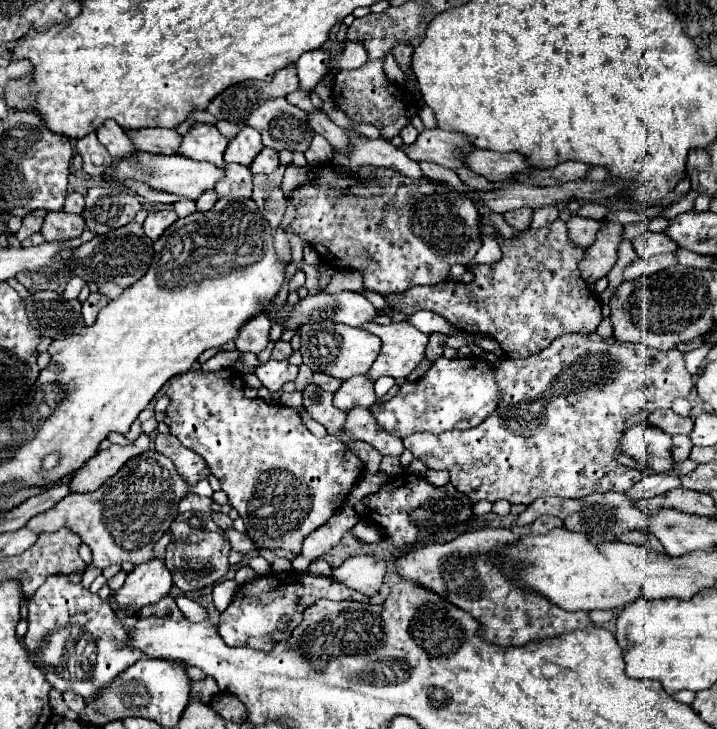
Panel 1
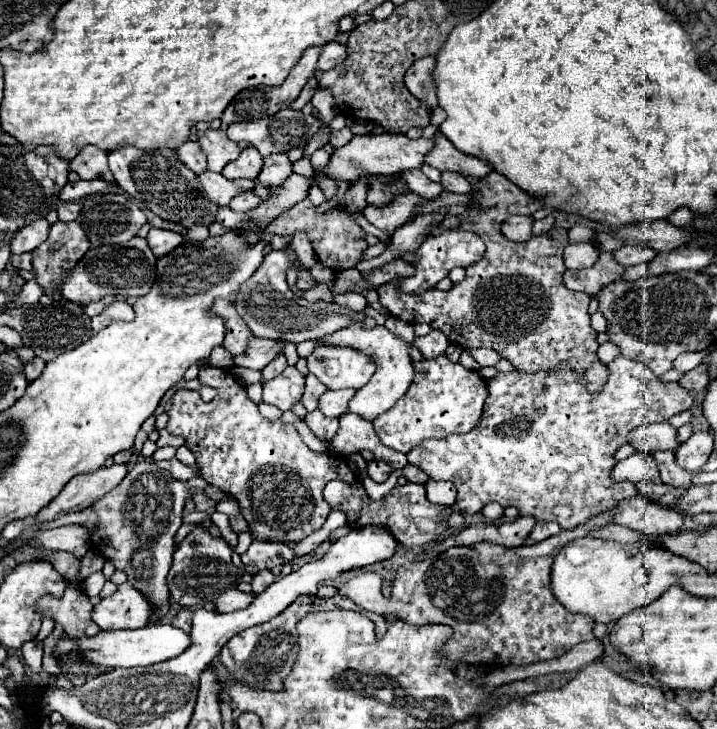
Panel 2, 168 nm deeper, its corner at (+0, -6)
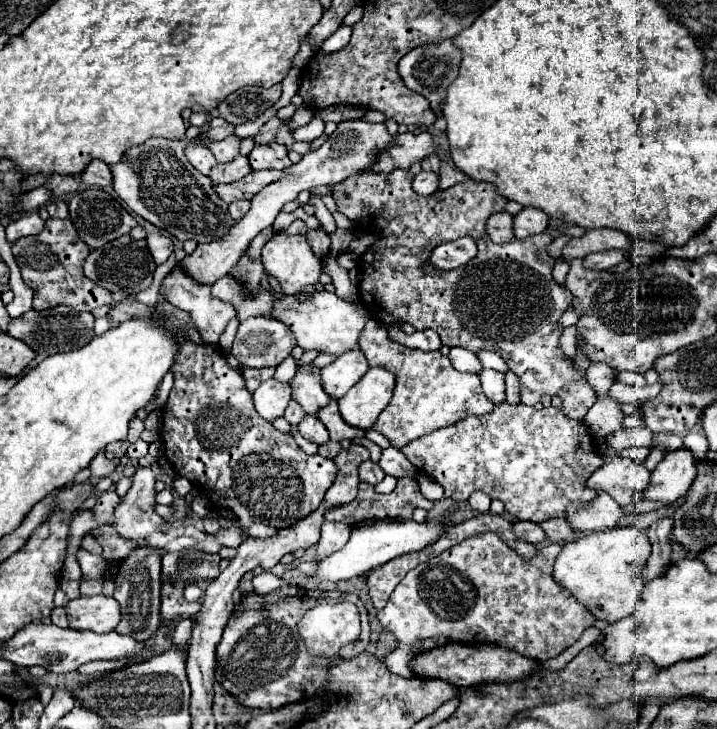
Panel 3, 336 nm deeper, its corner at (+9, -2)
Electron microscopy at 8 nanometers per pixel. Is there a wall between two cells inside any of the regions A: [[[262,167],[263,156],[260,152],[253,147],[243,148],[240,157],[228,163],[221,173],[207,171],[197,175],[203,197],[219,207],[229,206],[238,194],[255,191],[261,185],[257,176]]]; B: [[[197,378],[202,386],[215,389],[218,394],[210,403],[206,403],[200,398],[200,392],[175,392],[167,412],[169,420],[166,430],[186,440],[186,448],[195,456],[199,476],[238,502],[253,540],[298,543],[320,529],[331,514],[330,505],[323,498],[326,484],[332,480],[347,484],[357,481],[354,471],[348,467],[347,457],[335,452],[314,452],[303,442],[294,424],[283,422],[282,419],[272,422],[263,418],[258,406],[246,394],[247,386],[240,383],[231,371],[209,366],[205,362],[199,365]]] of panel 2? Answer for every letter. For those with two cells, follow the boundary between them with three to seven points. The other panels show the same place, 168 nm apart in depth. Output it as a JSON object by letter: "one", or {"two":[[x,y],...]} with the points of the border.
{"A":{"two":[[221,172],[228,179],[256,179]]},"B":"one"}

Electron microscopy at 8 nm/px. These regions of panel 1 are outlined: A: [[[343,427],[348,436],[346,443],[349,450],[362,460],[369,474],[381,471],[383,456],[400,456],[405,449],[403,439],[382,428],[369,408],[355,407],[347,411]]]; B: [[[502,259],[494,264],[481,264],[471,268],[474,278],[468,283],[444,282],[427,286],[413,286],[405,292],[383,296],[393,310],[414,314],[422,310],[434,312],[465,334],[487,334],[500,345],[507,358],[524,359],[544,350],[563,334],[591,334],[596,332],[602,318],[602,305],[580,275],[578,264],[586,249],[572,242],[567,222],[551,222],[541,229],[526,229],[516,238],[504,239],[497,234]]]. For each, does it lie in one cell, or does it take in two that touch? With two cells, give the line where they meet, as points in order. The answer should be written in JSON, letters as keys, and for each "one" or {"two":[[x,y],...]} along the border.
{"A":{"two":[[348,438],[366,441],[383,455]]},"B":"one"}

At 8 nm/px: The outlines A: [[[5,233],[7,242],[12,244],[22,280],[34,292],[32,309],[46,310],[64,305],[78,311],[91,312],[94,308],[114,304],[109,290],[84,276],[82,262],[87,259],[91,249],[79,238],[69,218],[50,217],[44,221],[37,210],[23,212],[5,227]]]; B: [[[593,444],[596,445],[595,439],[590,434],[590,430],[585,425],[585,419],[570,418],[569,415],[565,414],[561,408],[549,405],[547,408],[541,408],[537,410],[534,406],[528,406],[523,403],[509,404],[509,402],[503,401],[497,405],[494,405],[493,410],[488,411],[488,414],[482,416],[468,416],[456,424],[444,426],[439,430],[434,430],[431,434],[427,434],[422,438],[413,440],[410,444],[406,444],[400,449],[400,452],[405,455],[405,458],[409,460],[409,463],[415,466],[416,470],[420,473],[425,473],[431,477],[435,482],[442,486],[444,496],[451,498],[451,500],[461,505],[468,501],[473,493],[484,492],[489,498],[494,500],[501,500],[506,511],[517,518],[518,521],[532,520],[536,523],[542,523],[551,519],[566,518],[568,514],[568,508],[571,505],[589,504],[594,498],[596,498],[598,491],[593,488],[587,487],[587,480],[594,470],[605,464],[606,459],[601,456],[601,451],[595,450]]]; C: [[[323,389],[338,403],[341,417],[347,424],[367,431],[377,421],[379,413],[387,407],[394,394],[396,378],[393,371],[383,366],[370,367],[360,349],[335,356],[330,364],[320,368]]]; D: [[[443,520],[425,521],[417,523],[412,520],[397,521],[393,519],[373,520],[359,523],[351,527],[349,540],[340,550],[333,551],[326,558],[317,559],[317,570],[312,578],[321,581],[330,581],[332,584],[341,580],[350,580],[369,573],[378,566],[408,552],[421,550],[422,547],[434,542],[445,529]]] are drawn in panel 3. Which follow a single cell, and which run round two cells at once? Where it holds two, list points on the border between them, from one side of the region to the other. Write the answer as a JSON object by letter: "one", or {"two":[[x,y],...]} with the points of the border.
{"A":{"two":[[45,221],[42,229],[36,234],[23,236],[12,245]]},"B":"one","C":{"two":[[369,366],[359,379],[336,400]]},"D":"one"}

